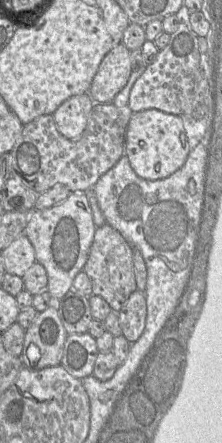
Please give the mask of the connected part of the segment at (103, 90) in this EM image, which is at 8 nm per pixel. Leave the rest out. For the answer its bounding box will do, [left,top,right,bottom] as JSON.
[88,44,132,104]

